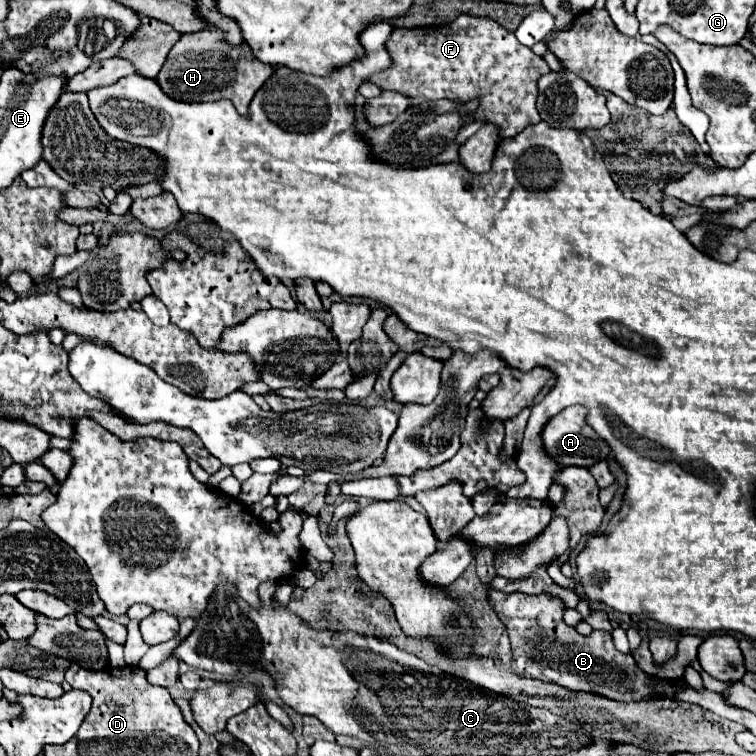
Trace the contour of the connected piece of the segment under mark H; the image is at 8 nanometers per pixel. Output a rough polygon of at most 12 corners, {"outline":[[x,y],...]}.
{"outline":[[219,29],[185,33],[159,87],[241,115],[275,69]]}

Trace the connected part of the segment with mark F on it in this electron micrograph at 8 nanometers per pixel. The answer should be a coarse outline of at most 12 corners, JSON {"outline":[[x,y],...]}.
{"outline":[[459,15],[395,29],[369,81],[479,99],[473,119],[515,137],[539,123],[545,59],[513,31]]}

